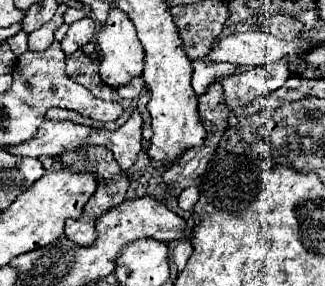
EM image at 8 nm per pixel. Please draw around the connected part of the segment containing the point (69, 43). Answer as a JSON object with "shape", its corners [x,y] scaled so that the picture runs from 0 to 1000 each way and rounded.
{"shape":[[[252,63],[228,84],[215,84],[197,140],[185,147],[191,161],[191,182],[209,196],[209,189],[228,189],[234,175],[246,175],[258,154],[280,147],[295,112],[295,77],[283,63]]]}

